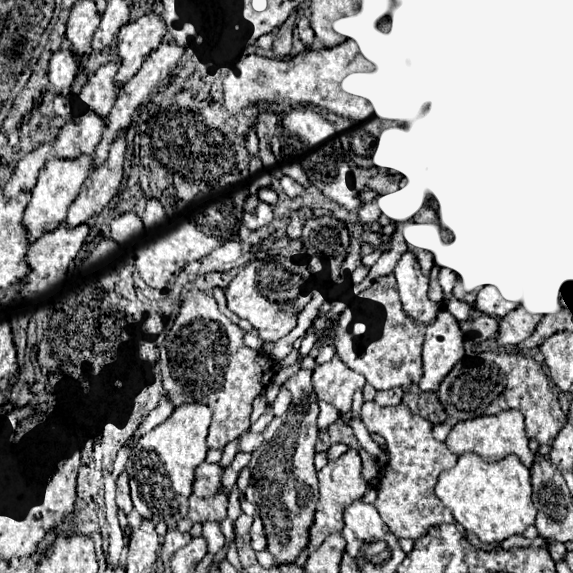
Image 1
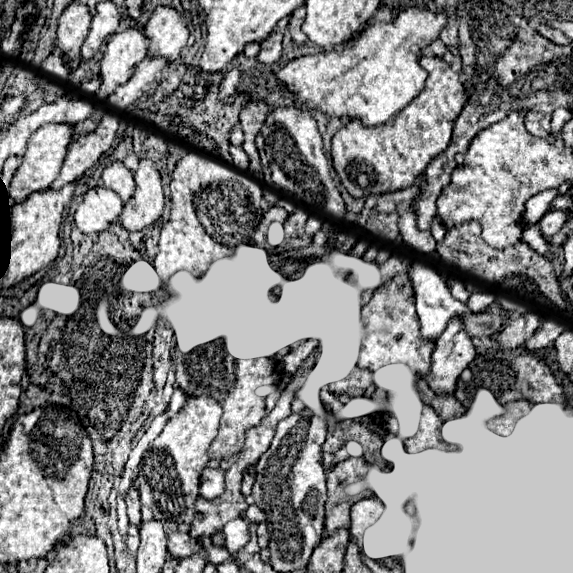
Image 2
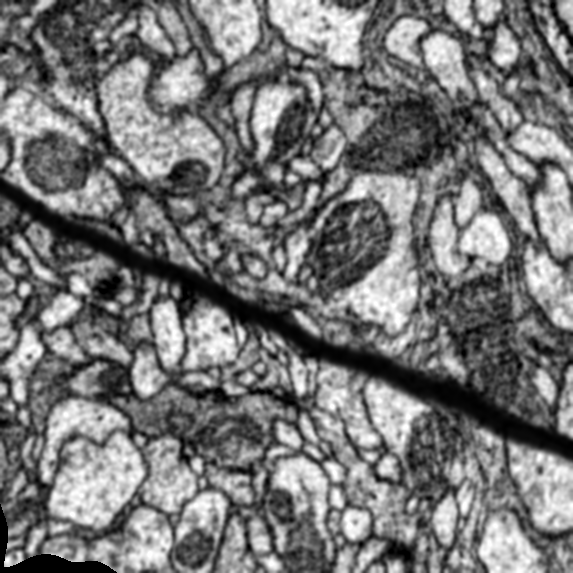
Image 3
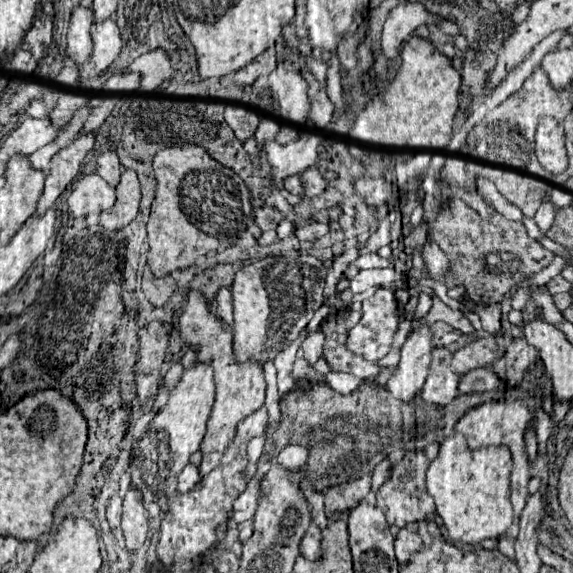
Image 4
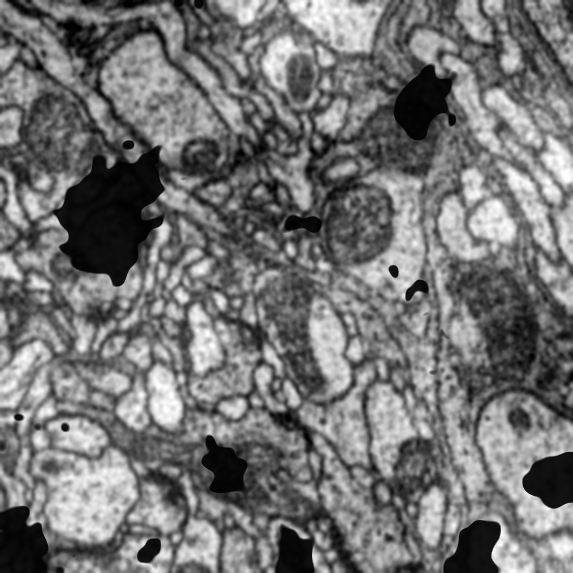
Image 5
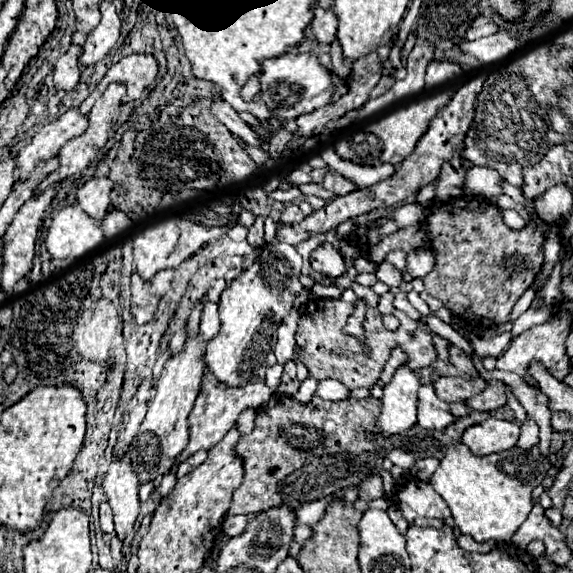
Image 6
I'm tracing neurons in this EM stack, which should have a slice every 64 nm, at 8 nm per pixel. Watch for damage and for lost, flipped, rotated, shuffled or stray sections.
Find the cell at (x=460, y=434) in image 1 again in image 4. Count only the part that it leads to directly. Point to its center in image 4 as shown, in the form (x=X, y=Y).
(x=504, y=423)

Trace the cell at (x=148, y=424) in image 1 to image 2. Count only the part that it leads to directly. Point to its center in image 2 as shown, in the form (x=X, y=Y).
(x=178, y=401)

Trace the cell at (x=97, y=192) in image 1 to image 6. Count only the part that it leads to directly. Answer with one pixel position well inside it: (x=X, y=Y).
(x=20, y=241)

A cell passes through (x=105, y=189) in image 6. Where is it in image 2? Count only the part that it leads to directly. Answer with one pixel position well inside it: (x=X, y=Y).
(x=118, y=178)

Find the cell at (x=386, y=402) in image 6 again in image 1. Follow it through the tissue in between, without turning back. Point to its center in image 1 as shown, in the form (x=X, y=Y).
(x=412, y=285)

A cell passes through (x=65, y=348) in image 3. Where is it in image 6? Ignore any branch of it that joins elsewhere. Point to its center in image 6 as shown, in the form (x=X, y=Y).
(x=495, y=396)

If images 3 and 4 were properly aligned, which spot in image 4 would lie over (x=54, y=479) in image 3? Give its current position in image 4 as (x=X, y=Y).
(x=513, y=493)

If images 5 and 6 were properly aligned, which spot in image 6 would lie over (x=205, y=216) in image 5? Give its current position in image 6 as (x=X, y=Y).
(x=352, y=207)

